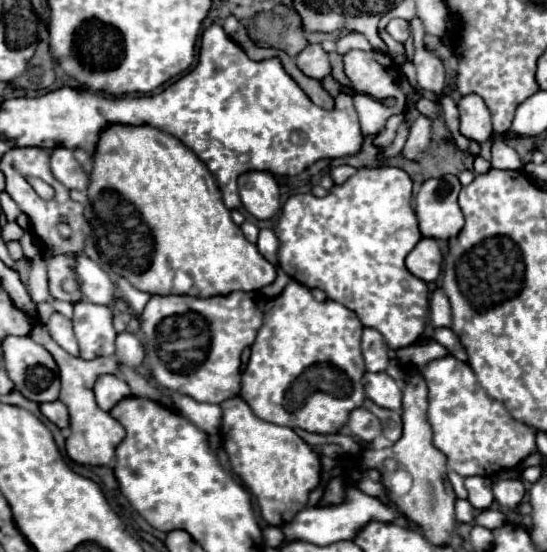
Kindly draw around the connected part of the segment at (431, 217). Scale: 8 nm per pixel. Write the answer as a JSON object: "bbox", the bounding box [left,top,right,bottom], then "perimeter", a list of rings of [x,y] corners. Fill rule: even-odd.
{"bbox":[415,180,465,240],"perimeter":[[[427,180],[415,196],[415,214],[419,220],[419,230],[423,238],[449,240],[455,238],[465,220],[457,204],[459,186],[447,190],[449,180]]]}

